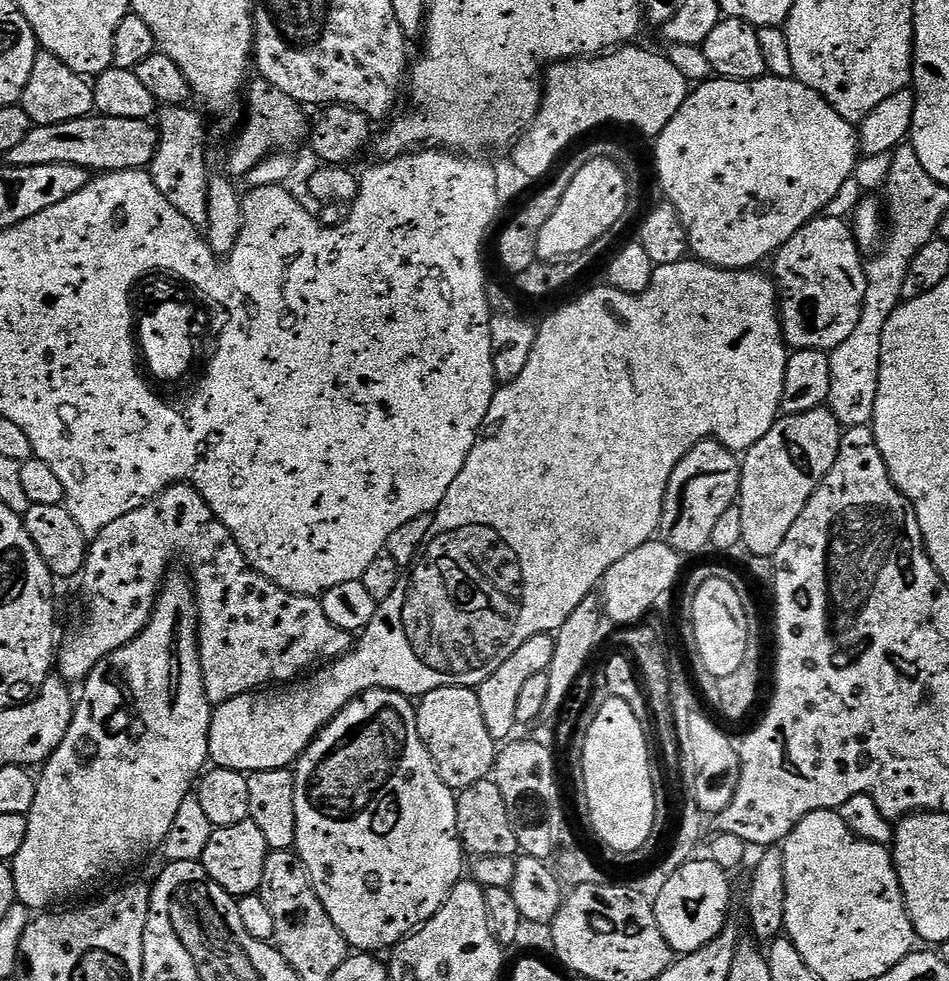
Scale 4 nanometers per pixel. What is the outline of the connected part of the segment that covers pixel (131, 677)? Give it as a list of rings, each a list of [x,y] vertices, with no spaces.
[[[175,574],[167,577],[166,583],[161,587],[156,605],[152,611],[150,622],[143,632],[136,636],[118,650],[114,650],[83,681],[84,693],[78,696],[78,703],[72,713],[70,730],[66,730],[66,738],[54,750],[54,754],[43,765],[42,771],[36,780],[36,797],[33,805],[27,813],[28,825],[26,826],[26,838],[18,854],[10,861],[12,877],[16,886],[16,899],[25,909],[48,910],[53,906],[60,906],[63,900],[76,896],[79,892],[87,890],[91,884],[104,880],[107,876],[120,876],[123,872],[131,870],[135,864],[140,864],[152,851],[163,845],[170,828],[174,825],[174,818],[181,809],[183,800],[193,791],[198,777],[205,771],[209,763],[208,735],[210,734],[210,722],[214,706],[208,701],[208,695],[204,689],[204,675],[200,669],[200,649],[198,647],[198,605],[194,599],[194,588],[187,579],[179,580]]]

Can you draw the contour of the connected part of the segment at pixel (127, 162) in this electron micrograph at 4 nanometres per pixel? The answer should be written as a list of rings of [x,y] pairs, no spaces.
[[[93,114],[61,124],[34,126],[6,154],[9,165],[46,166],[47,164],[69,164],[88,169],[92,174],[125,172],[131,168],[147,169],[160,145],[160,133],[155,123],[130,118],[110,118]]]

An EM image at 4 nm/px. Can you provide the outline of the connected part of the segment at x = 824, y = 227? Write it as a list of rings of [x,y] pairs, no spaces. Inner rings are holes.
[[[821,214],[803,224],[774,256],[780,328],[784,331],[785,344],[792,350],[816,348],[820,352],[831,353],[833,348],[842,346],[842,342],[854,334],[854,326],[858,326],[858,318],[862,318],[862,306],[866,298],[865,263],[860,260],[862,252],[849,221],[847,224],[836,216],[828,215]]]

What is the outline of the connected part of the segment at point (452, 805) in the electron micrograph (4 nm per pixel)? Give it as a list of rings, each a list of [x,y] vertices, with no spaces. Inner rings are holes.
[[[371,688],[362,692],[348,705],[337,712],[333,720],[329,720],[320,730],[320,735],[305,748],[300,759],[294,765],[294,818],[296,819],[296,843],[294,851],[306,866],[308,876],[312,880],[312,889],[318,894],[326,914],[330,914],[330,922],[338,926],[349,949],[360,954],[380,954],[380,951],[391,950],[400,941],[411,936],[416,929],[426,923],[446,902],[450,890],[461,880],[466,872],[466,853],[460,842],[456,825],[457,793],[442,782],[416,725],[416,709],[409,697],[403,696],[389,688]]]

